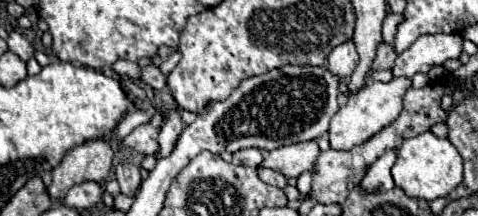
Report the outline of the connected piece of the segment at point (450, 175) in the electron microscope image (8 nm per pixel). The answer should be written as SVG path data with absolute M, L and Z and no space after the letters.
M432 131L420 133L412 139L406 139L396 151L398 159L392 167L392 177L398 187L402 187L410 197L416 199L438 199L448 197L462 183L462 157L448 139L436 137Z

